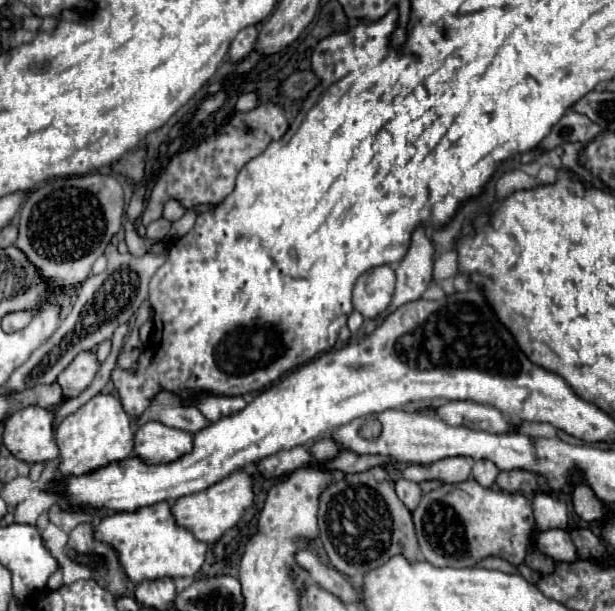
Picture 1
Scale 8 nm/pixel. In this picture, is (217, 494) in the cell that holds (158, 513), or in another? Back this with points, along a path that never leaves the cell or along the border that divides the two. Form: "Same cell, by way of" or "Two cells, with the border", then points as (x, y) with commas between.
Two cells, with the border (172, 503), (172, 511), (177, 524), (180, 524), (183, 528), (188, 528), (197, 537), (197, 540), (212, 546)

